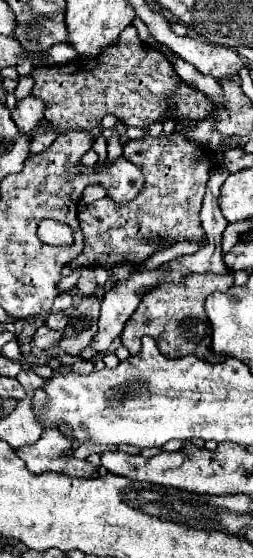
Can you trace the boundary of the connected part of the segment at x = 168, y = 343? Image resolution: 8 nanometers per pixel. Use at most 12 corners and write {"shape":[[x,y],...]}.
{"shape":[[233,274],[189,276],[147,292],[121,344],[153,336],[163,356],[217,362],[205,300]]}

